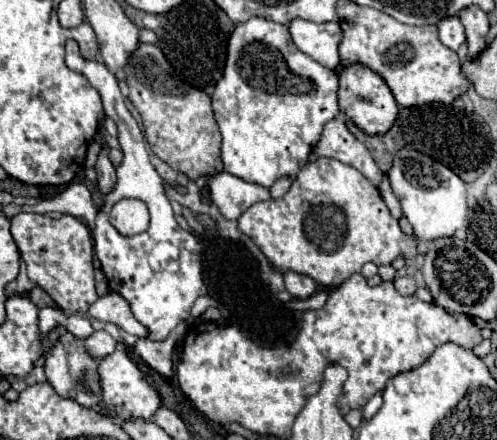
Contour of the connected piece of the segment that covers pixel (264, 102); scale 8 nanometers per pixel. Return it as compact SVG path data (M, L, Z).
M249 18L247 22L235 24L227 42L227 60L223 66L223 76L215 84L213 92L213 112L217 126L223 136L221 158L223 170L239 176L247 182L271 188L279 178L291 178L299 174L299 168L309 162L315 144L323 132L323 126L337 118L337 74L325 68L311 56L303 54L289 36L287 24L277 24L265 18Z

